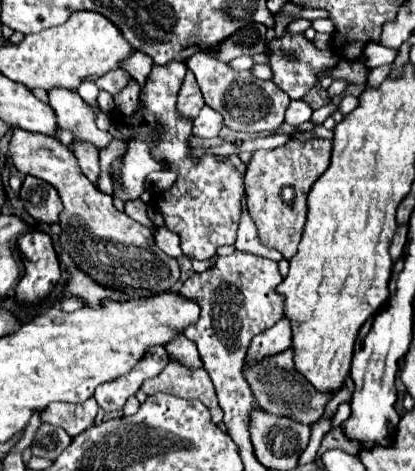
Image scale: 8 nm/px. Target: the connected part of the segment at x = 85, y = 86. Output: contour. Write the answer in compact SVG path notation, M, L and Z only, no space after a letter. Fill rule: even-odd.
M82 82L80 84L80 88L78 88L78 94L80 94L80 98L86 102L86 104L92 104L94 108L98 108L98 86L94 84L94 82Z

